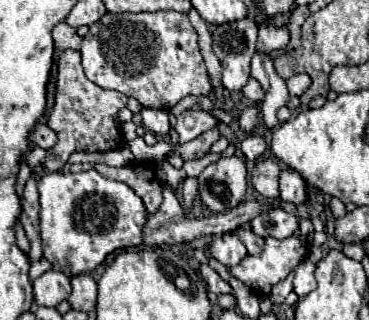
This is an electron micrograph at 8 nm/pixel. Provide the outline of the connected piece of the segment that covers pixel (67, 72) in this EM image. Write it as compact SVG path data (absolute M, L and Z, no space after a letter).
M63 50L57 60L55 80L55 104L47 118L47 126L57 132L57 144L47 150L45 168L59 172L73 152L109 152L117 150L123 142L123 134L117 122L117 112L127 106L127 96L103 90L89 82L81 70L81 56L77 50Z

